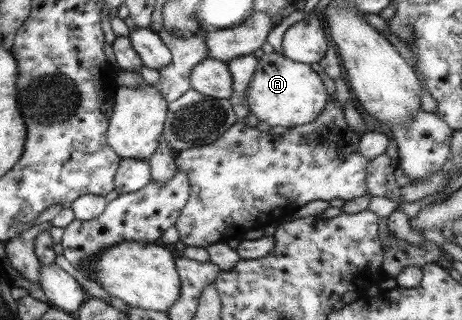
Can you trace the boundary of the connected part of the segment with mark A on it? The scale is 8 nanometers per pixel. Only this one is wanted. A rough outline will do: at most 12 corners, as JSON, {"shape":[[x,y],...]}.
{"shape":[[262,54],[248,113],[277,131],[310,123],[327,100],[308,65]]}

